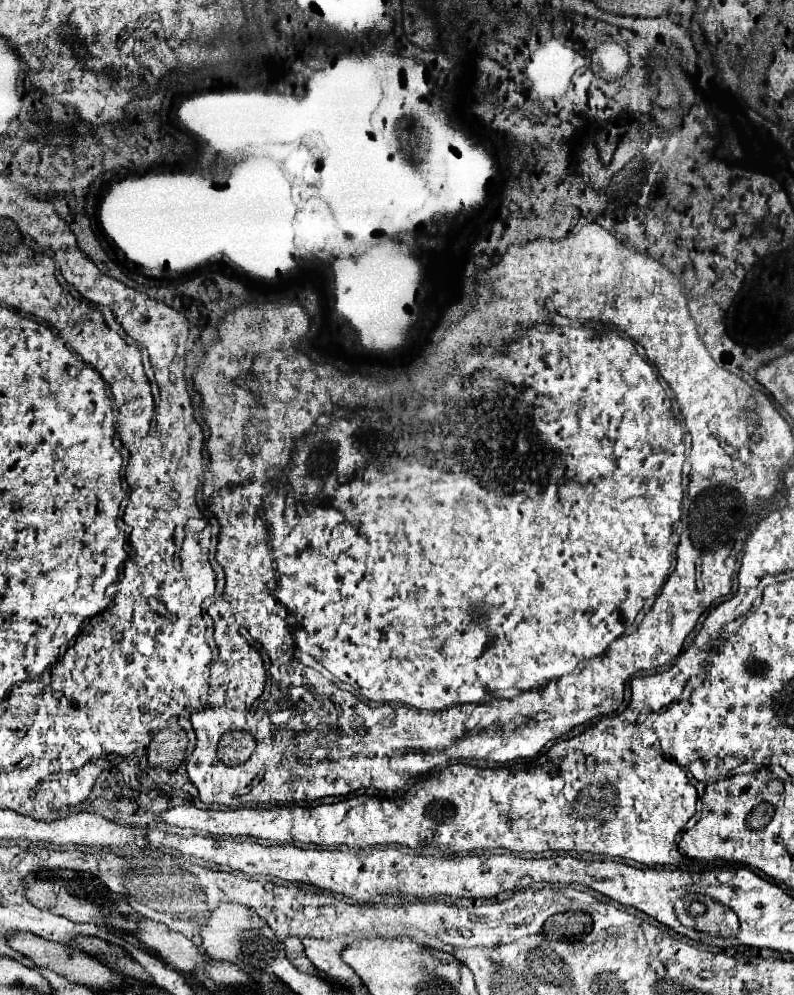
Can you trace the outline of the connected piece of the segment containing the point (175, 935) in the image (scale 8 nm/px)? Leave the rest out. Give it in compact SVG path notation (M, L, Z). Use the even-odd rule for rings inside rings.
M153 920L139 922L137 936L149 950L157 952L165 964L181 974L195 974L197 966L207 960L207 956L199 952L199 948L189 938Z

